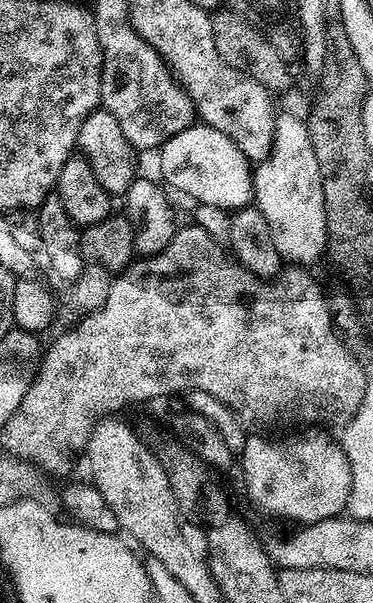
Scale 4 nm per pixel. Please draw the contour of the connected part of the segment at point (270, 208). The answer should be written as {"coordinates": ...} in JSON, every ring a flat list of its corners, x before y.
{"coordinates":[[278,114,275,125,273,148,269,156,256,164,253,173,253,199,255,206,263,213,267,221,267,229,271,229,271,241,275,241,275,249,281,254,282,260,289,265,313,265,320,255,327,251,330,220,325,220,327,201,323,197,323,185,319,173,319,161,315,161,315,153,311,149,311,137,306,120,297,115]]}

